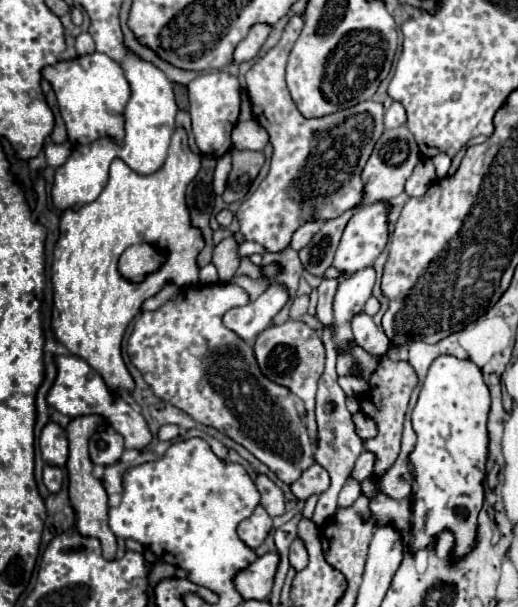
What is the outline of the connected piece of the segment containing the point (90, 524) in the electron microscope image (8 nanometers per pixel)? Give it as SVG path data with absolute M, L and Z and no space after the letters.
M80 416L80 418L74 418L68 424L66 432L68 432L68 442L70 442L70 458L68 458L66 470L68 470L68 480L70 480L70 500L72 500L72 506L76 508L78 532L82 536L98 538L100 544L102 544L104 558L114 560L114 556L116 556L116 536L108 528L108 496L106 496L106 490L104 490L102 482L92 476L92 460L88 456L88 440L90 440L90 436L94 434L94 430L100 422L102 422L100 416Z

